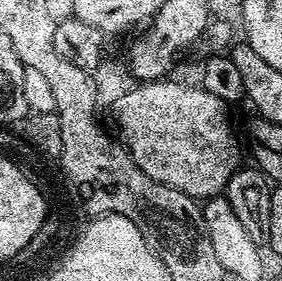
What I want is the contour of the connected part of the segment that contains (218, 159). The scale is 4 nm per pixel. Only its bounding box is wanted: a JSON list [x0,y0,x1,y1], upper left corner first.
[112,78,239,202]

